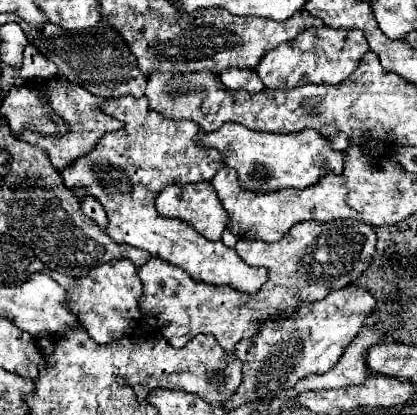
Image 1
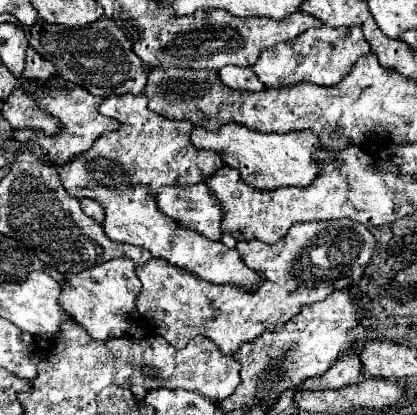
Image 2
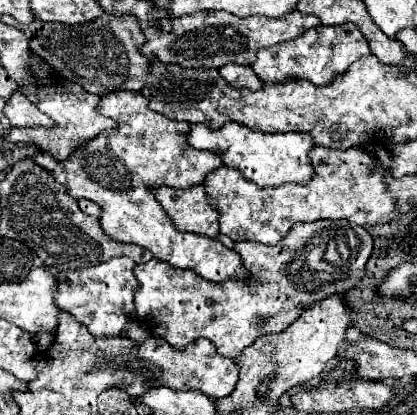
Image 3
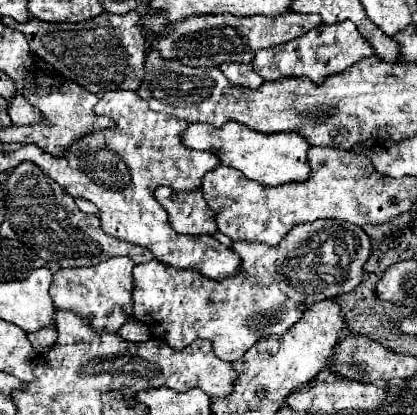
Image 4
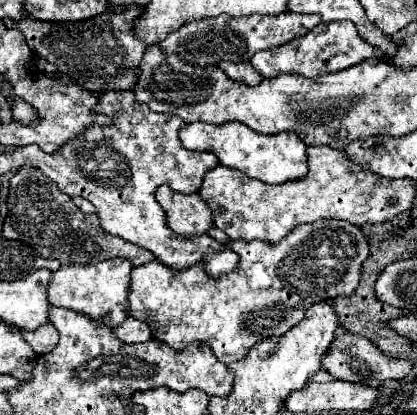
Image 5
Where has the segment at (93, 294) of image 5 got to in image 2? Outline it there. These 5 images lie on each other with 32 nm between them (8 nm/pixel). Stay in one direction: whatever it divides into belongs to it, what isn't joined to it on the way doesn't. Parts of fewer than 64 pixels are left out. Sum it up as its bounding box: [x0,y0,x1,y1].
[58,258,140,340]

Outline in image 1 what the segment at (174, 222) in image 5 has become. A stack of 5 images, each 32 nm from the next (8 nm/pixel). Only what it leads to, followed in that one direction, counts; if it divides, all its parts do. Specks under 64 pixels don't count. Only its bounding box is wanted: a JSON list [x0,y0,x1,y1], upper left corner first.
[156,182,228,241]

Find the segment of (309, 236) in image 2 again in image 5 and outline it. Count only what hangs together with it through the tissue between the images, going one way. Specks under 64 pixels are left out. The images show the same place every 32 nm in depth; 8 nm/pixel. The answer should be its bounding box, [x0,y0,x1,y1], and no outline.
[128,220,368,364]

